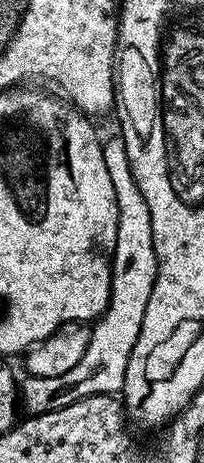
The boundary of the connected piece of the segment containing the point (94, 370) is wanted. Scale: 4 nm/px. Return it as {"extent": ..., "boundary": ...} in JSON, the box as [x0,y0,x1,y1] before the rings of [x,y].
{"extent":[19,135,157,417],"boundary":[[[113,135],[110,141],[102,144],[101,150],[103,163],[107,163],[107,175],[111,175],[111,187],[115,187],[115,203],[119,207],[119,231],[113,252],[109,302],[100,317],[92,322],[87,351],[83,351],[83,359],[79,359],[71,371],[50,377],[25,375],[20,378],[19,405],[31,417],[47,411],[59,411],[91,395],[117,395],[124,390],[127,359],[131,359],[135,339],[139,339],[147,299],[151,299],[151,287],[155,287],[157,260],[151,235],[151,211],[147,211],[147,199],[143,199],[143,191],[139,191],[139,183],[135,183],[125,141],[120,135]]]}

